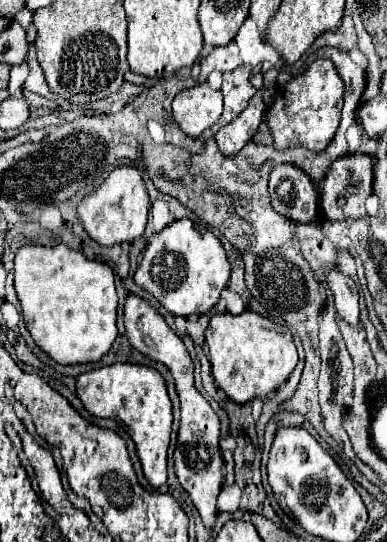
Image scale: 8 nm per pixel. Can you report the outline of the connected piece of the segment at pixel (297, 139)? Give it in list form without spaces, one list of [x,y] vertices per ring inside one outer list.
[[[322,57],[312,61],[304,73],[300,73],[298,77],[276,89],[274,103],[266,113],[266,123],[272,131],[274,147],[276,149],[306,147],[312,151],[320,151],[332,141],[340,125],[342,105],[344,105],[344,83],[332,61]]]

